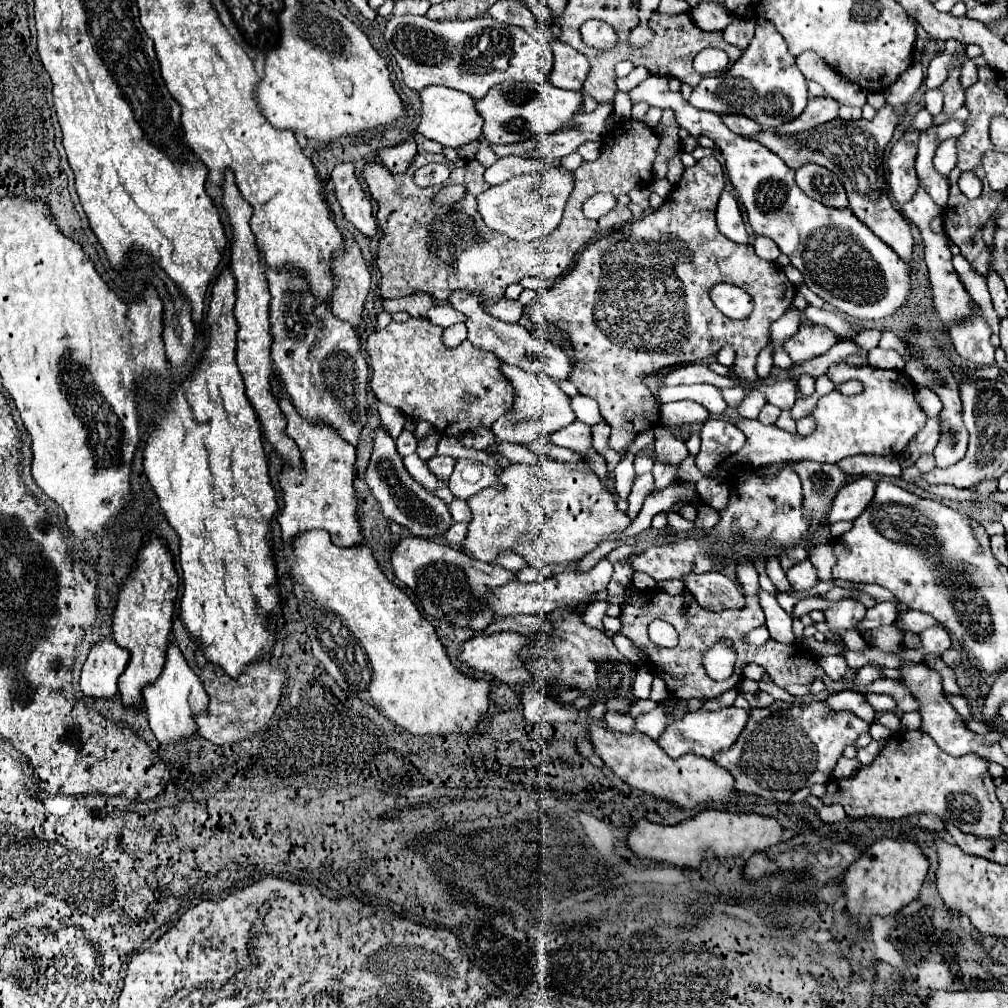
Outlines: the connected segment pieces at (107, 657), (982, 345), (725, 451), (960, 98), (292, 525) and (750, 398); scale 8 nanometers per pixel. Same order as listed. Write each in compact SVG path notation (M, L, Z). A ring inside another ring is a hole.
M112 638L98 642L82 666L80 688L84 696L112 700L118 692L118 678L128 664L128 650L120 648Z
M974 302L974 314L966 322L950 324L948 332L956 352L964 360L970 360L974 364L984 364L984 366L994 362L994 346L990 342L992 330L976 302Z
M710 418L702 426L702 448L696 456L696 466L702 474L708 474L714 466L718 466L724 458L738 452L746 442L744 434L722 418Z
M956 66L956 68L950 72L948 80L942 84L942 88L946 90L942 114L946 114L946 116L952 116L958 108L964 106L964 92L958 88L958 76L960 76L960 66Z
M274 380L274 392L280 394L280 406L286 414L288 426L286 434L294 438L302 452L304 470L284 468L280 474L282 486L282 500L284 506L278 514L278 522L282 528L282 540L286 548L292 548L296 536L308 530L326 530L332 536L332 542L340 548L354 548L364 544L364 534L360 530L356 510L358 498L354 490L354 462L356 462L356 448L338 438L338 434L330 426L310 424L298 416L296 408L280 388L280 382Z
M754 388L754 390L750 390L748 396L734 408L734 412L736 412L738 416L742 416L742 418L758 418L758 414L760 414L760 410L762 410L764 404L766 404L766 394L764 394L762 390Z

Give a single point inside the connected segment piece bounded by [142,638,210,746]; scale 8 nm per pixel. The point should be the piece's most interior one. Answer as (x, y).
(172, 702)

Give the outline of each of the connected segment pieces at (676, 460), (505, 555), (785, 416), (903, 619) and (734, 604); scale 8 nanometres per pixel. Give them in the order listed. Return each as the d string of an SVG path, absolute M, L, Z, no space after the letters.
M662 426L656 428L656 460L660 464L668 464L668 466L680 466L680 462L684 458L688 458L688 448L686 442L680 438L674 438L674 434Z
M502 552L502 556L498 558L500 562L500 566L504 566L504 568L508 568L508 570L512 570L512 572L520 572L520 570L524 570L528 564L526 564L526 560L522 558L522 556L518 556L518 554L514 554L514 552Z
M790 408L782 410L782 414L780 414L776 426L778 426L778 428L784 428L784 430L788 430L788 432L792 432L792 434L796 432L796 422L794 422L794 418L790 416Z
M908 610L908 612L904 612L904 614L900 614L896 618L896 624L900 628L904 628L904 630L912 630L914 634L918 634L924 628L928 628L930 624L934 626L936 620L932 616L928 616L928 614L922 614L922 612L916 612L916 610Z
M706 572L706 574L688 574L684 576L684 586L694 594L696 602L708 610L724 610L724 608L742 608L744 596L738 590L736 582L732 582L722 572Z

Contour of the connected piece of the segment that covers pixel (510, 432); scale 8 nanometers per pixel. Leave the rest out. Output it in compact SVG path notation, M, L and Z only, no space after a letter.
M502 364L502 372L512 382L518 398L514 398L514 412L498 418L492 426L492 432L498 438L498 442L506 440L506 442L530 444L544 434L558 432L576 422L576 414L572 410L572 398L564 394L552 378L546 378L546 374L528 374L522 368L510 364Z

